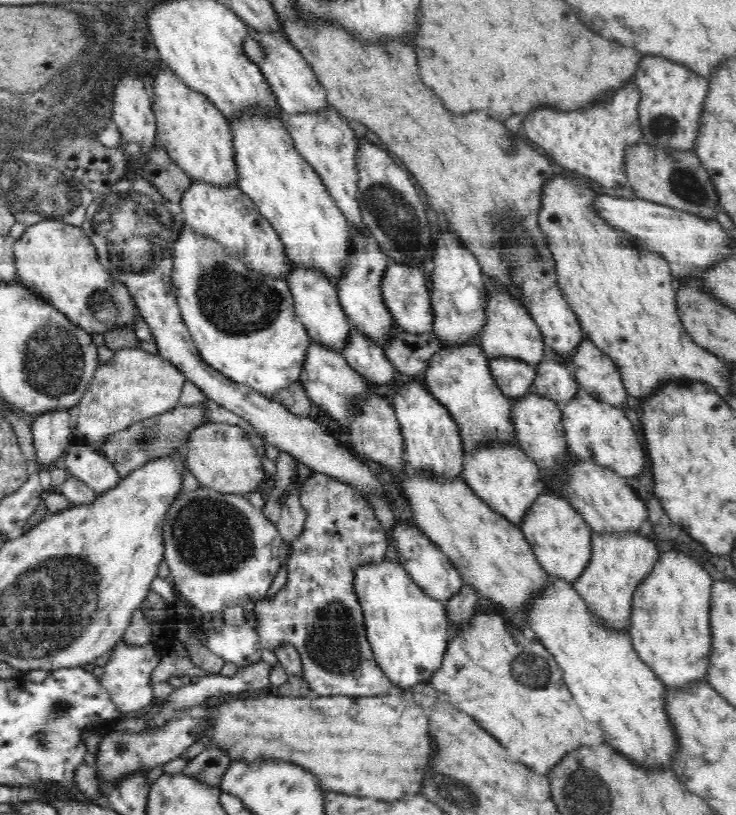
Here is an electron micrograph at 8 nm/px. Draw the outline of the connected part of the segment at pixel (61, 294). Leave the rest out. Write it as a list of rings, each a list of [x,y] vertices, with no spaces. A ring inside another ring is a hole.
[[[50,219],[42,220],[32,226],[27,226],[26,230],[15,240],[13,248],[17,280],[24,284],[25,288],[36,292],[45,303],[60,310],[68,320],[75,326],[83,328],[89,335],[92,333],[104,334],[114,325],[118,328],[126,325],[133,326],[135,318],[140,316],[137,312],[136,304],[129,296],[128,289],[120,282],[110,277],[110,274],[100,263],[96,247],[79,226],[66,224],[61,220]]]

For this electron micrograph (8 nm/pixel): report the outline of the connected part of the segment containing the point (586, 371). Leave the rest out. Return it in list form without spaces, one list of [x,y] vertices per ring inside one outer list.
[[[585,338],[577,344],[577,350],[569,360],[574,379],[582,385],[584,391],[605,404],[622,409],[627,402],[627,390],[616,365],[608,355]]]

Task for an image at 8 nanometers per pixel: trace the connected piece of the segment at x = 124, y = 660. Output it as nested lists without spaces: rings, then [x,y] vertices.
[[[118,642],[112,649],[111,655],[103,670],[99,681],[111,696],[112,702],[121,713],[131,713],[136,710],[154,708],[156,699],[150,676],[160,662],[162,652],[160,648],[154,648],[151,642],[136,646]]]

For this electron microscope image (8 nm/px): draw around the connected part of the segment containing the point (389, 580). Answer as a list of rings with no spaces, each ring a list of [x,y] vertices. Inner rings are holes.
[[[389,559],[361,562],[354,569],[353,592],[363,611],[365,631],[376,664],[392,684],[406,688],[430,680],[440,668],[448,644],[444,602],[428,596],[401,563]]]

